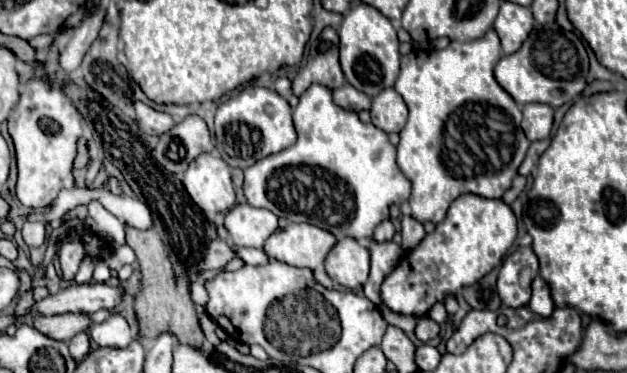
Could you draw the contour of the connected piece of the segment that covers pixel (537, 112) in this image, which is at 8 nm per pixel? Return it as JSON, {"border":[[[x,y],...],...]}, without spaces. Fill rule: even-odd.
{"border":[[[526,104],[522,112],[522,130],[528,136],[528,140],[546,140],[554,124],[554,110],[548,104]]]}

